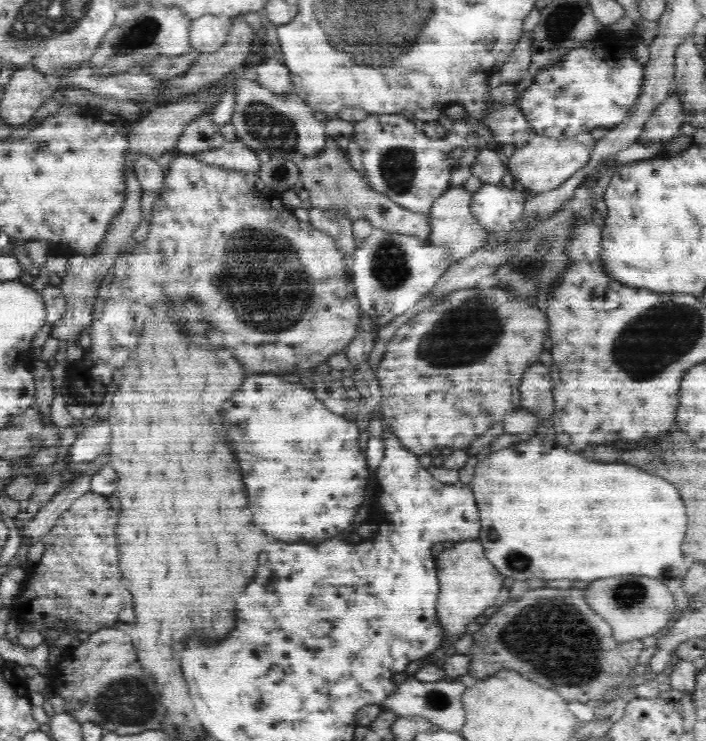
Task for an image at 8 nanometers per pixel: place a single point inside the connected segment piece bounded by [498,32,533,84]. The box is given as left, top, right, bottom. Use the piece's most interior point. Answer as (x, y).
(517, 63)

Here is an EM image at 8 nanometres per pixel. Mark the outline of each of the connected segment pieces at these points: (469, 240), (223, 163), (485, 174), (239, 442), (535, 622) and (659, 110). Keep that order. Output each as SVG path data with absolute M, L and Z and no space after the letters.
M463 186L450 188L450 190L447 190L436 199L436 202L434 202L428 211L432 230L427 242L437 246L452 247L452 259L456 262L462 260L462 258L466 258L466 256L470 256L470 254L474 254L476 249L485 246L487 241L488 232L471 215L469 204L472 195L473 191L466 190Z
M239 138L234 142L226 142L220 148L194 153L192 157L196 157L196 159L209 165L237 173L239 169L242 171L259 171L261 167L261 162L256 156L256 150L248 148Z
M480 148L475 161L470 166L471 176L481 180L484 184L502 186L502 177L508 171L501 153L496 148Z
M256 374L246 378L246 382L234 392L234 402L230 402L230 410L226 410L226 430L230 430L230 446L234 446L234 454L238 454L238 464L242 466L242 474L246 474L246 492L250 498L252 496L256 498L256 502L248 504L248 508L254 512L254 522L258 522L260 530L276 534L276 538L284 542L304 542L304 540L326 540L326 536L334 537L350 526L352 518L360 510L360 504L364 502L366 486L370 486L373 473L367 464L367 455L364 452L365 437L360 436L361 432L355 420L351 421L342 414L334 414L333 411L328 410L306 386L286 382L275 374Z
M536 588L534 590L524 591L519 599L510 599L504 603L498 612L496 612L482 628L473 634L474 644L468 654L470 657L470 668L468 674L474 676L478 680L486 679L494 676L501 670L516 670L523 677L530 679L532 682L538 682L540 686L546 686L550 690L556 690L558 694L562 694L562 698L566 698L568 702L578 701L581 703L589 703L592 698L602 696L608 688L614 688L626 680L630 680L628 672L636 666L636 660L640 656L640 652L644 650L644 645L641 639L631 639L630 642L621 643L614 638L612 627L597 613L590 608L590 605L585 601L584 592L582 590L556 590L556 588Z
M672 92L668 100L656 107L653 115L644 123L636 147L652 147L654 142L665 146L672 138L678 136L678 130L686 118L686 111L682 107L683 103L677 92Z

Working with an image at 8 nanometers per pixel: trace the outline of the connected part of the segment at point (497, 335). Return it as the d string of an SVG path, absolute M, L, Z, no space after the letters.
M493 286L488 289L476 287L464 288L447 294L433 307L424 308L418 314L408 319L391 338L387 344L385 355L375 371L381 388L381 401L379 406L384 416L384 427L392 429L397 434L402 444L420 455L428 455L434 449L448 449L464 451L472 442L484 435L495 423L502 423L504 416L510 411L521 408L520 382L525 370L532 365L540 363L541 354L545 351L544 341L549 338L549 318L546 313L536 306L537 301L530 299L518 299L516 293L512 293L508 287Z

